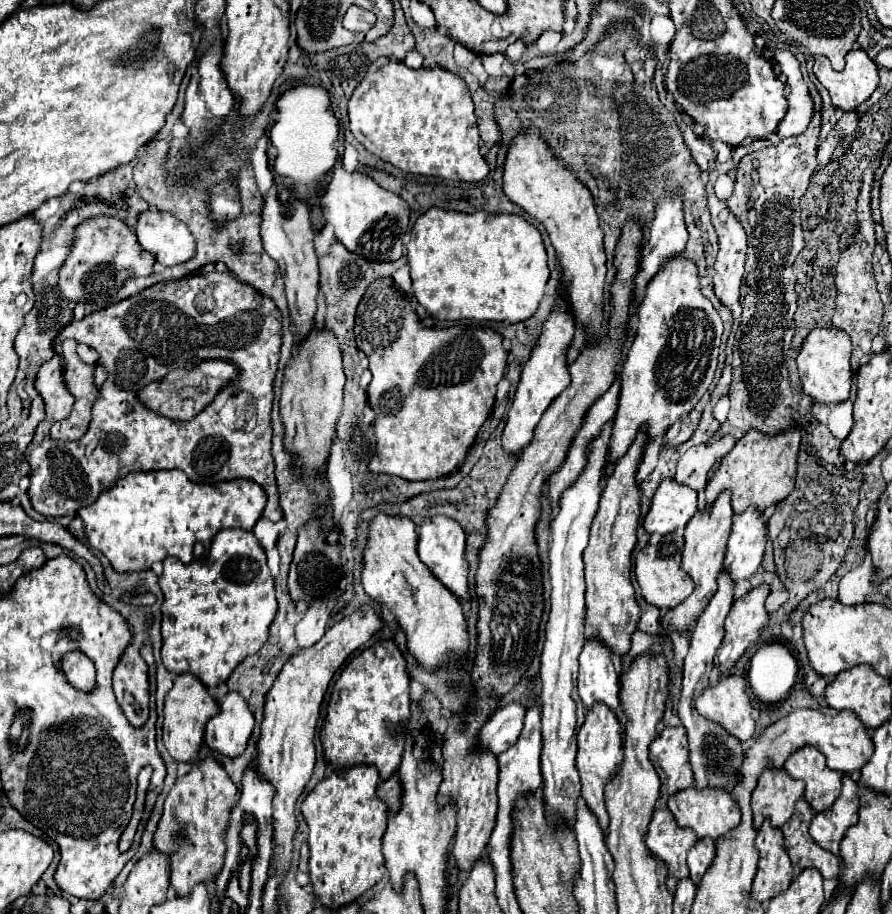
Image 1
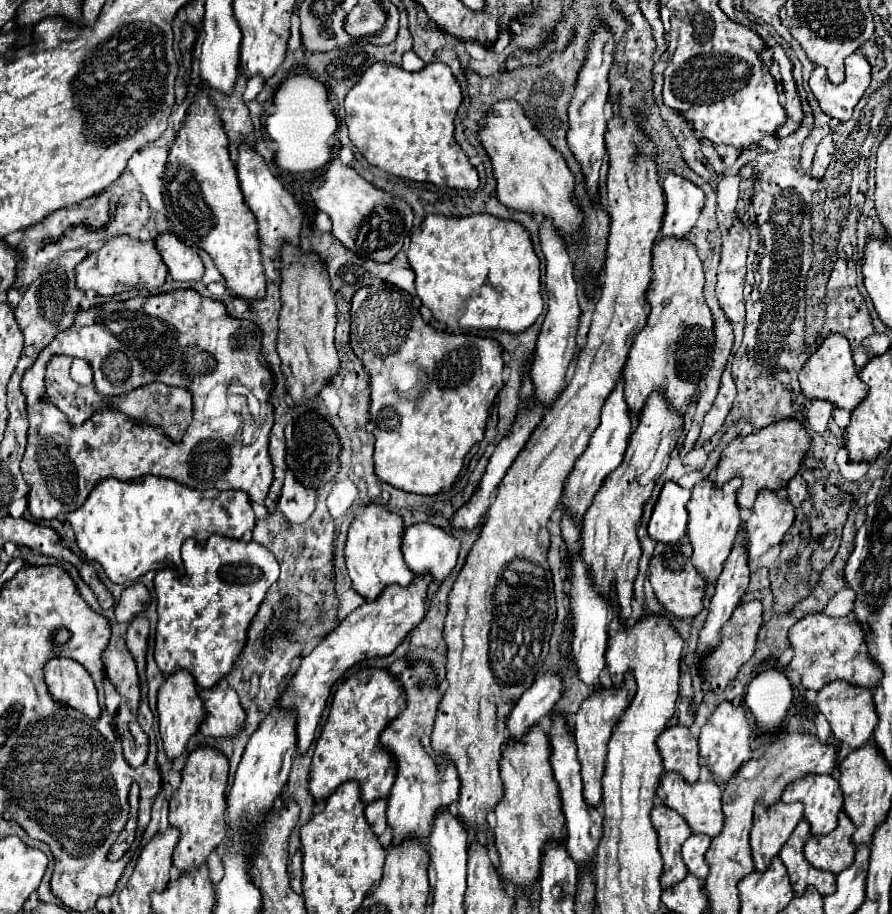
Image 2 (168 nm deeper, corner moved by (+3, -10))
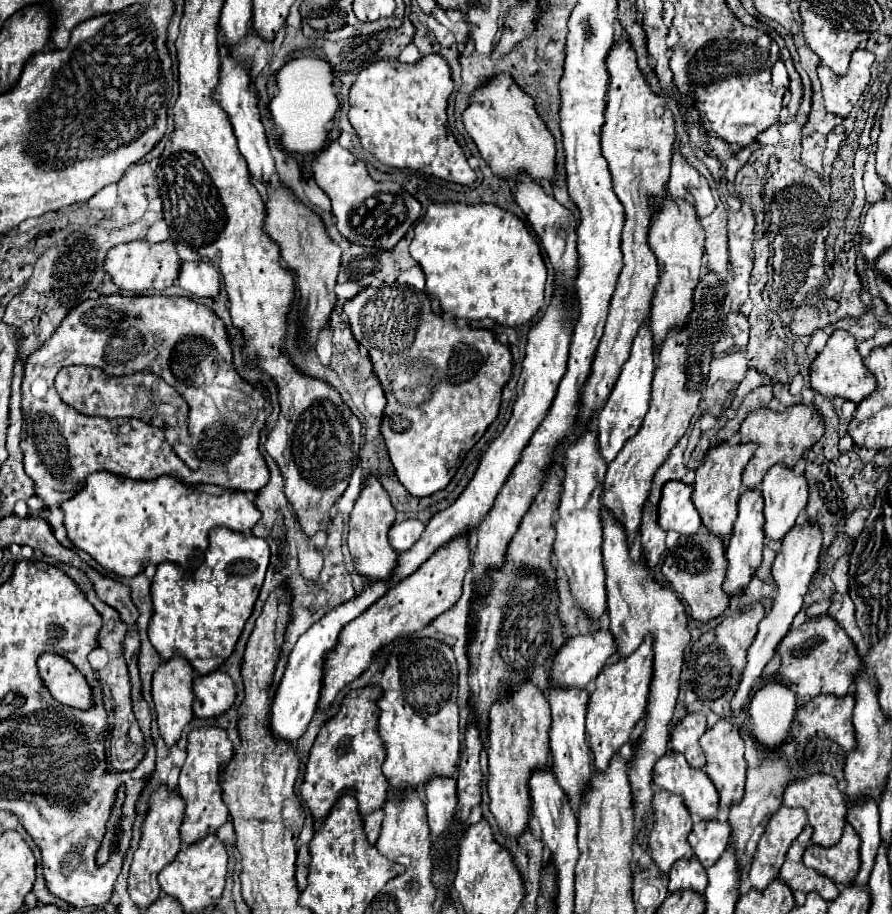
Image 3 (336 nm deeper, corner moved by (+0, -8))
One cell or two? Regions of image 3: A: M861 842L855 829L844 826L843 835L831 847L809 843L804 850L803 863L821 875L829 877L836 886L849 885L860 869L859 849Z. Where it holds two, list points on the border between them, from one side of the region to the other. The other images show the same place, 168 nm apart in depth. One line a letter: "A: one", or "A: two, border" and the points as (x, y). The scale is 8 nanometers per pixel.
A: one

